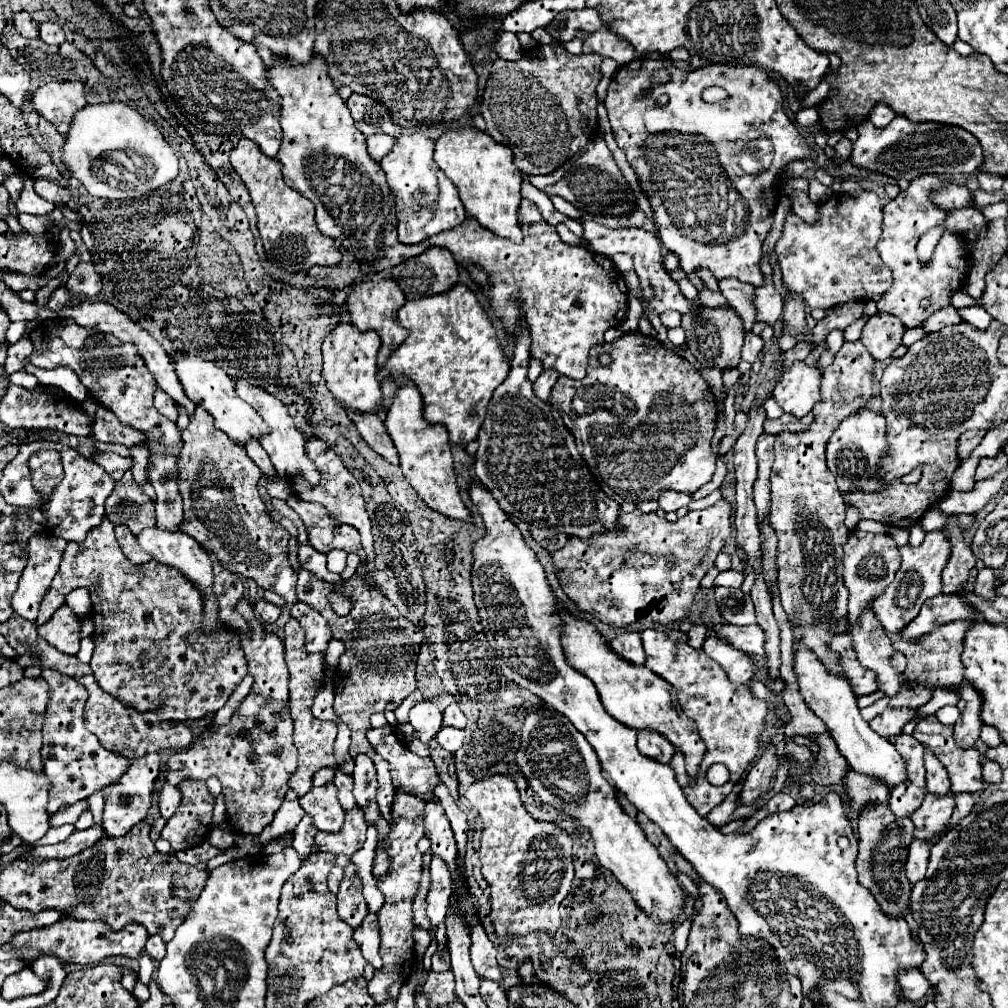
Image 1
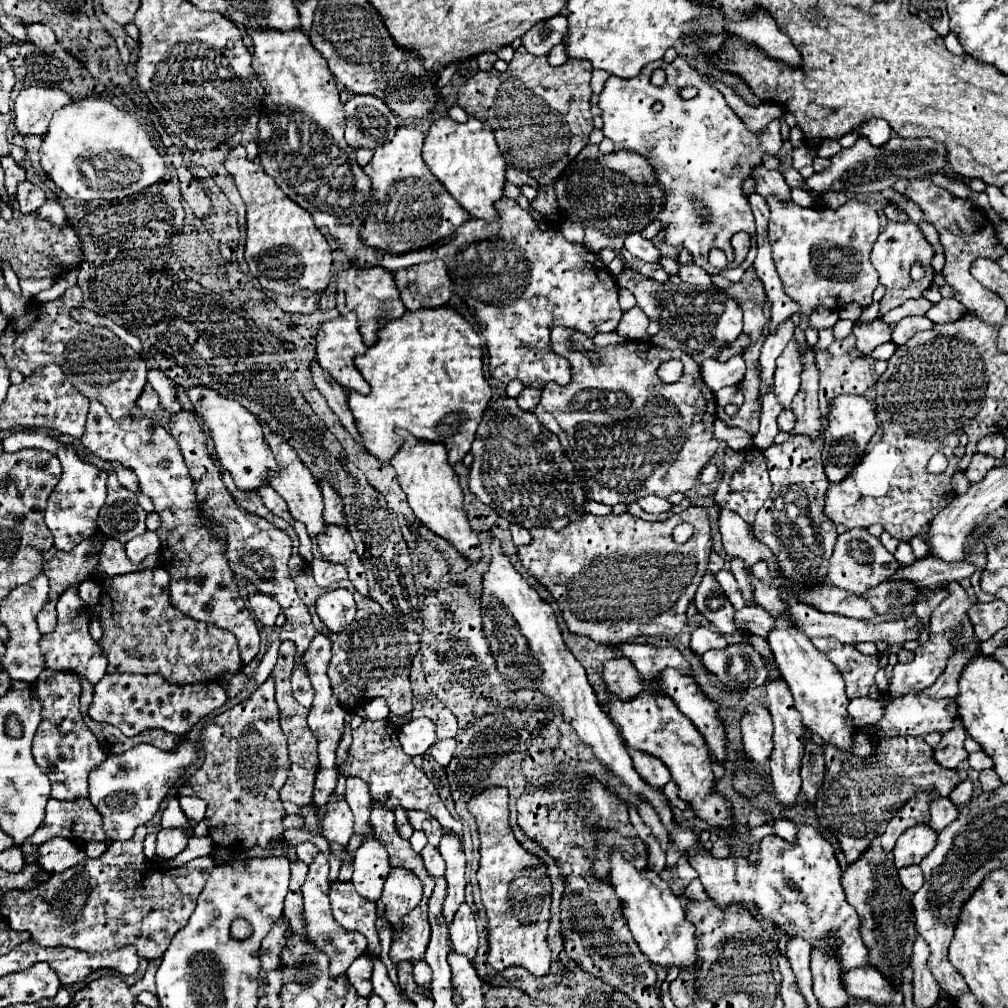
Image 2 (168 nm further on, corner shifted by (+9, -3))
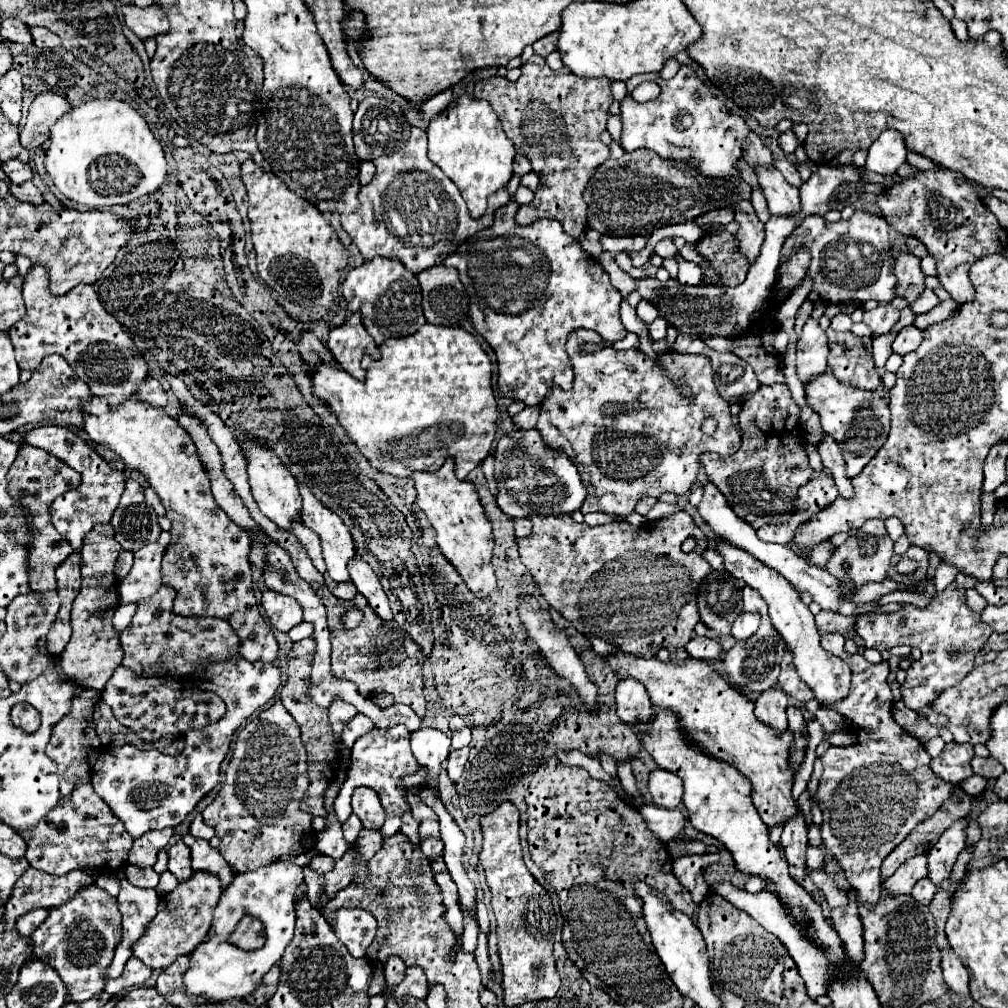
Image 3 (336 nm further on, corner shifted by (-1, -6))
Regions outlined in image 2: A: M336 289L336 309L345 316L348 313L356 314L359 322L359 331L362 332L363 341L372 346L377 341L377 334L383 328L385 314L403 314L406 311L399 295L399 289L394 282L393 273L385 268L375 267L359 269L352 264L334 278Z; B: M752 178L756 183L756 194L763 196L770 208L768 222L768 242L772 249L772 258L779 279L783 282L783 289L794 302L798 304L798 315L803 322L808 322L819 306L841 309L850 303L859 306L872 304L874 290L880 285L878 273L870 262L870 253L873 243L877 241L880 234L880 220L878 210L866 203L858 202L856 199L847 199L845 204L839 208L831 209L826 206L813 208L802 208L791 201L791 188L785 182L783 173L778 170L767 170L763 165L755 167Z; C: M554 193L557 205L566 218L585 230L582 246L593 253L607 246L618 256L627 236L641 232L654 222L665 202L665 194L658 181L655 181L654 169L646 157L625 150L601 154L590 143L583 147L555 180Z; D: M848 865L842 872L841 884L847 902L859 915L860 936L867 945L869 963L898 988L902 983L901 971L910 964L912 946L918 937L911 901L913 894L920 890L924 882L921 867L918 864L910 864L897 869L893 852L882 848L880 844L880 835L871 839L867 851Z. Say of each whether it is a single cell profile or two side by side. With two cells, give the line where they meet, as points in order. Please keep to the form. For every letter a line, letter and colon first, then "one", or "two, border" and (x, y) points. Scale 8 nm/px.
A: one
B: two, border (765, 198), (770, 195), (784, 202), (790, 201)
C: one
D: two, border (898, 869), (897, 874), (900, 882), (912, 894)

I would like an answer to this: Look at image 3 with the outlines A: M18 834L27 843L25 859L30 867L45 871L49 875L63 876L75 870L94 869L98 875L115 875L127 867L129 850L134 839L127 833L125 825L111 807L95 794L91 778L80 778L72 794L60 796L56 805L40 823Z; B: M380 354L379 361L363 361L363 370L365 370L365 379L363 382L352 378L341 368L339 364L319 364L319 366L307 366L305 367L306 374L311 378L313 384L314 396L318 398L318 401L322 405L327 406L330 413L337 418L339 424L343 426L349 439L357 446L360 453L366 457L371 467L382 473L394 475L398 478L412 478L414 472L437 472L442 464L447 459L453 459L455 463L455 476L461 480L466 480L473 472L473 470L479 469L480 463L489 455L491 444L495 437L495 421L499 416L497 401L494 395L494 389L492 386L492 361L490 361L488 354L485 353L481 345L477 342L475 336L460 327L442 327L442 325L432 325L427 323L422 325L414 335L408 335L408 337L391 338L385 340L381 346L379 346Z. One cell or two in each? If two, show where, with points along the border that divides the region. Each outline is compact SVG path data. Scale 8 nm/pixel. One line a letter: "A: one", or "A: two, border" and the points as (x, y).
A: one
B: one

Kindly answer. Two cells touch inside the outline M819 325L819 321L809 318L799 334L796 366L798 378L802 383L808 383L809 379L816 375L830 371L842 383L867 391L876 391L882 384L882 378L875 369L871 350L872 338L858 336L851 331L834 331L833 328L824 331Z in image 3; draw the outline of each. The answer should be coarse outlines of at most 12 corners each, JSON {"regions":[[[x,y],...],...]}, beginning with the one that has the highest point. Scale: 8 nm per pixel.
{"regions":[[[809,318],[799,334],[802,383],[829,371],[829,341]],[[826,331],[828,368],[842,383],[876,391],[870,337]]]}

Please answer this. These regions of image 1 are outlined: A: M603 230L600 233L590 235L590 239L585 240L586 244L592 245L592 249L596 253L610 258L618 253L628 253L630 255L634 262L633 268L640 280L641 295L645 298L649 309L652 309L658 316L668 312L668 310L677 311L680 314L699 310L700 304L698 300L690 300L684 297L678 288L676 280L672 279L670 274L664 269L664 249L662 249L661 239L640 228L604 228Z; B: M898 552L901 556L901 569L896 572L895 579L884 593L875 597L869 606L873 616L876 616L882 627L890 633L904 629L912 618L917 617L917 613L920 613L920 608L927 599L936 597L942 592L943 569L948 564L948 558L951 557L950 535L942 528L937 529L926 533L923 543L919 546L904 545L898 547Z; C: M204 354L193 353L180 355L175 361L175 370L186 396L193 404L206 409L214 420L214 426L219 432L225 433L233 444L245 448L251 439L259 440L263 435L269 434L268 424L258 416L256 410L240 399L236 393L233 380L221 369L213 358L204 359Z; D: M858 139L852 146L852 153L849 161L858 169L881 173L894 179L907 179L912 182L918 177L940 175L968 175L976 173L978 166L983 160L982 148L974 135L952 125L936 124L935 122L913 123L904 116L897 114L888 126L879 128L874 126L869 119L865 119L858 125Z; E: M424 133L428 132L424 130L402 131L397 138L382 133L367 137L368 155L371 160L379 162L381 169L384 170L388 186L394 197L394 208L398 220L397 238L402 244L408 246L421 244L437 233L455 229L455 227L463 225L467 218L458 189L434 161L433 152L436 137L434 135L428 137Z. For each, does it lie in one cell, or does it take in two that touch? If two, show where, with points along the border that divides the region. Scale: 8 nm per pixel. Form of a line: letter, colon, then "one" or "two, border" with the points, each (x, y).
A: one
B: one
C: one
D: one
E: two, border (395, 138), (391, 147), (381, 157), (379, 162)

